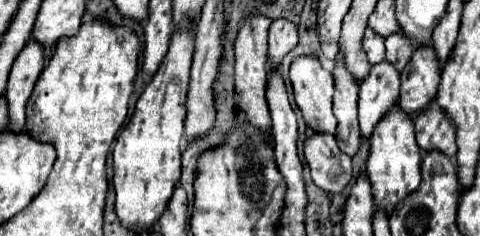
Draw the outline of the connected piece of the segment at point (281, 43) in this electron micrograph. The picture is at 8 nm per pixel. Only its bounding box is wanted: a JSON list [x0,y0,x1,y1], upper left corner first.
[268,17,298,67]

